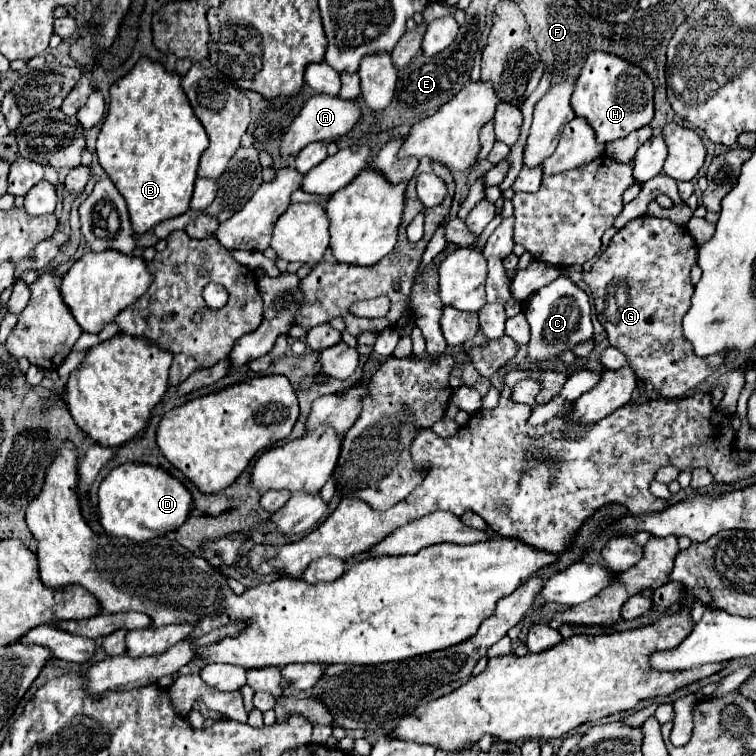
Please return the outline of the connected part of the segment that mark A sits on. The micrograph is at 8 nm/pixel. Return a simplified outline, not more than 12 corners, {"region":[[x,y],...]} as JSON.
{"region":[[314,95],[280,143],[294,157],[314,141],[348,133],[360,117],[354,101]]}

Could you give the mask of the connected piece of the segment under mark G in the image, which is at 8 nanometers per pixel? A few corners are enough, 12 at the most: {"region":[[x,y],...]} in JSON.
{"region":[[642,215],[582,277],[610,345],[664,399],[724,363],[682,335],[698,245]]}

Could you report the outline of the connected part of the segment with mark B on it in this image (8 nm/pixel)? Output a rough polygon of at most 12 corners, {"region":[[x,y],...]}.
{"region":[[180,75],[110,87],[96,155],[136,233],[188,211],[208,137]]}

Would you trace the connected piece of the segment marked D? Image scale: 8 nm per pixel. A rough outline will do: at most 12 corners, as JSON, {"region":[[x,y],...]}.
{"region":[[144,463],[98,489],[104,531],[148,541],[186,521],[192,495]]}

